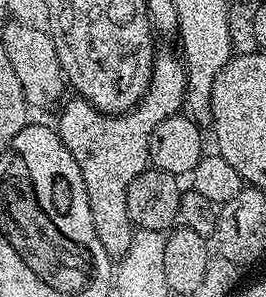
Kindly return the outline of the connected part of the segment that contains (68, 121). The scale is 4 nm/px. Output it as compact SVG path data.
M162 52L155 56L150 90L126 113L102 113L92 107L92 103L81 99L67 100L61 106L56 132L72 159L76 159L76 167L80 167L88 191L88 207L92 207L92 227L110 257L122 257L132 245L136 226L128 215L128 183L150 165L152 131L164 123L164 119L177 117L184 109L186 66L175 57Z

